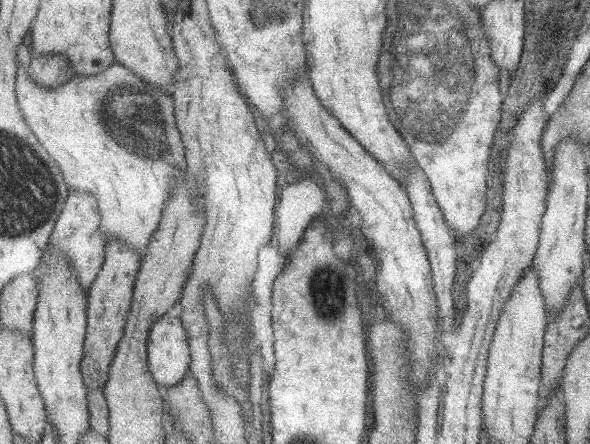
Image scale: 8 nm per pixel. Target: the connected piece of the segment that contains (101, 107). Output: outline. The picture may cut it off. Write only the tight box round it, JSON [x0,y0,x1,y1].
[17,54,189,256]

